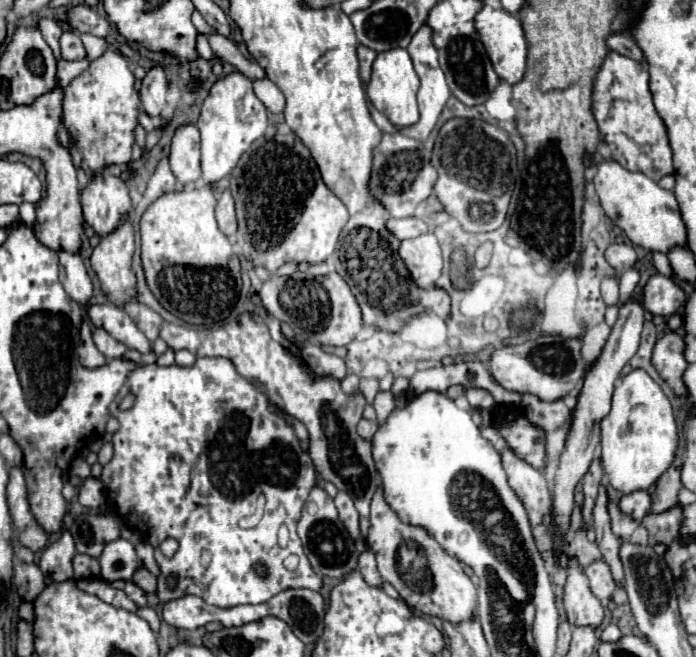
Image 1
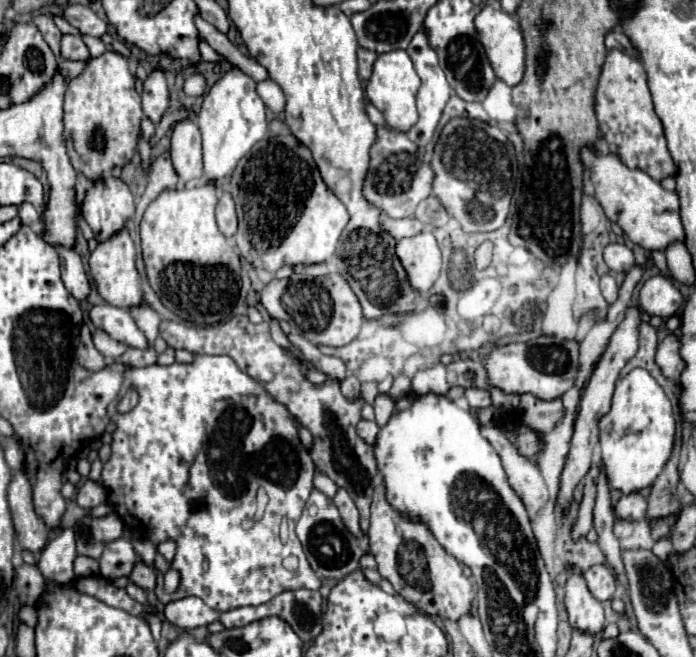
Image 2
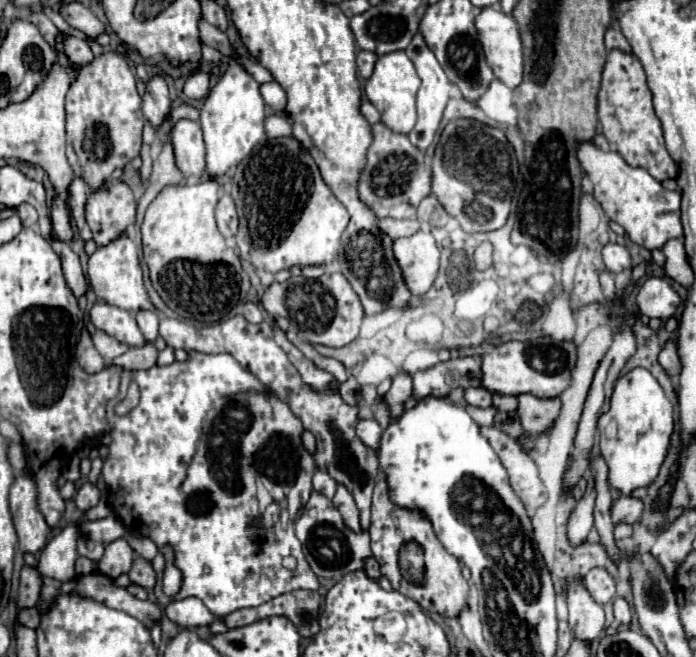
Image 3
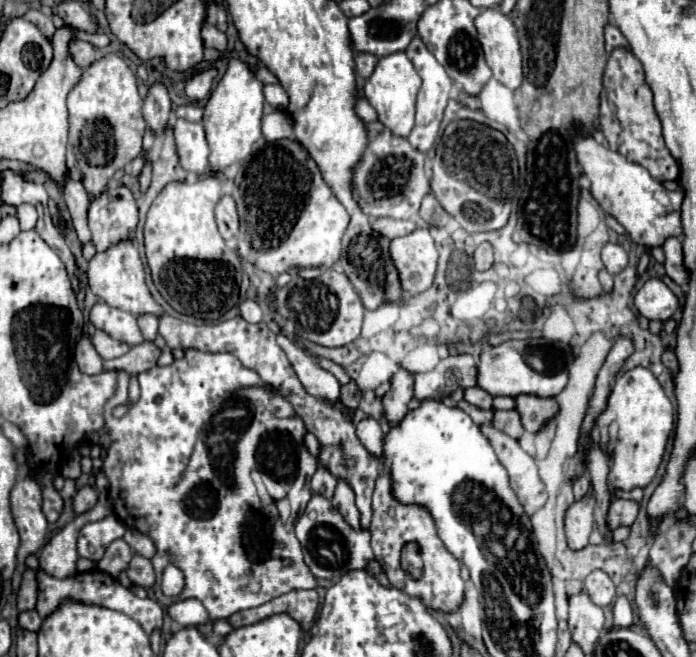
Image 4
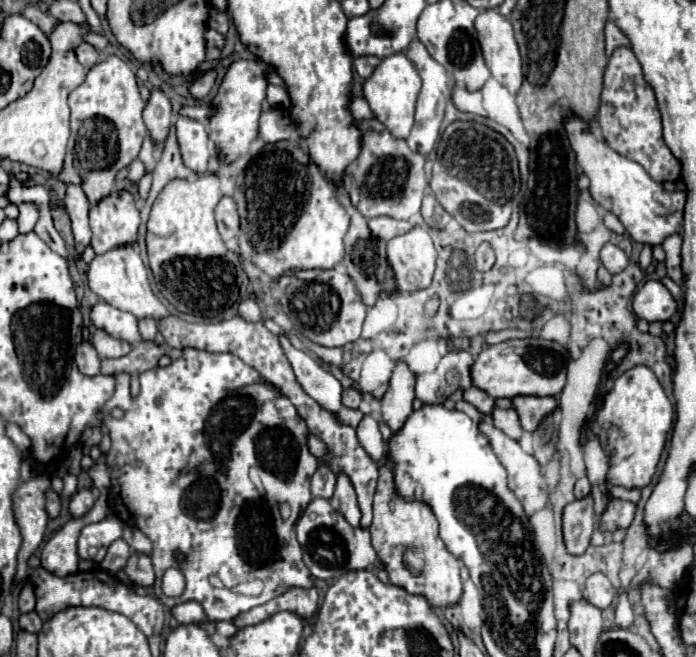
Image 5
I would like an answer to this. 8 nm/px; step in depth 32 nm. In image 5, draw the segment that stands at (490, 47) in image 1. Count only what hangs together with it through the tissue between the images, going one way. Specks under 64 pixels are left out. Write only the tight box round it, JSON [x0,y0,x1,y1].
[474,10,524,94]

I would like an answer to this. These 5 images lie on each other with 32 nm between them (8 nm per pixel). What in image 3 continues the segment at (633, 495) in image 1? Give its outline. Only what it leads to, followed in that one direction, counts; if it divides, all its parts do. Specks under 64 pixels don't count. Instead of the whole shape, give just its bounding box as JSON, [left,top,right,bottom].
[612,496,644,524]

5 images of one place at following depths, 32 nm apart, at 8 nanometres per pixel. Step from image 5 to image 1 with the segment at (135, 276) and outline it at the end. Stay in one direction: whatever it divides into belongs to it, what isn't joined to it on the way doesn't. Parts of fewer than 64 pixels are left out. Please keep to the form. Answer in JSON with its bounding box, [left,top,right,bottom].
[90,216,136,306]

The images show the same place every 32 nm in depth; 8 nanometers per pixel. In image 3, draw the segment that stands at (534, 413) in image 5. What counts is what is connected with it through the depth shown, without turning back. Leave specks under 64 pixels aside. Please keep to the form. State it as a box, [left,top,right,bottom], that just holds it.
[518,394,562,436]

